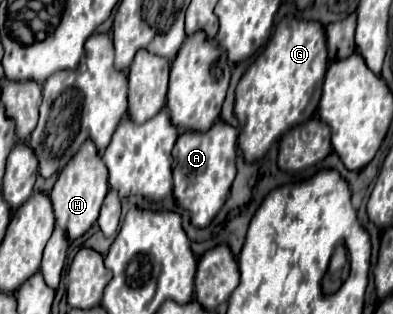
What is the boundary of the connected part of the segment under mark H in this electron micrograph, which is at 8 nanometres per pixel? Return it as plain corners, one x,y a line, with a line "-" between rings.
88,139
80,153
76,153
76,157
72,157
72,161
60,171
58,181
50,193
52,205
54,205
54,213
56,213
56,225
60,225
68,237
68,241
74,241
78,237
82,237
98,219
100,215
100,207
102,201
108,193
110,185
108,185
108,169
102,163
96,145

